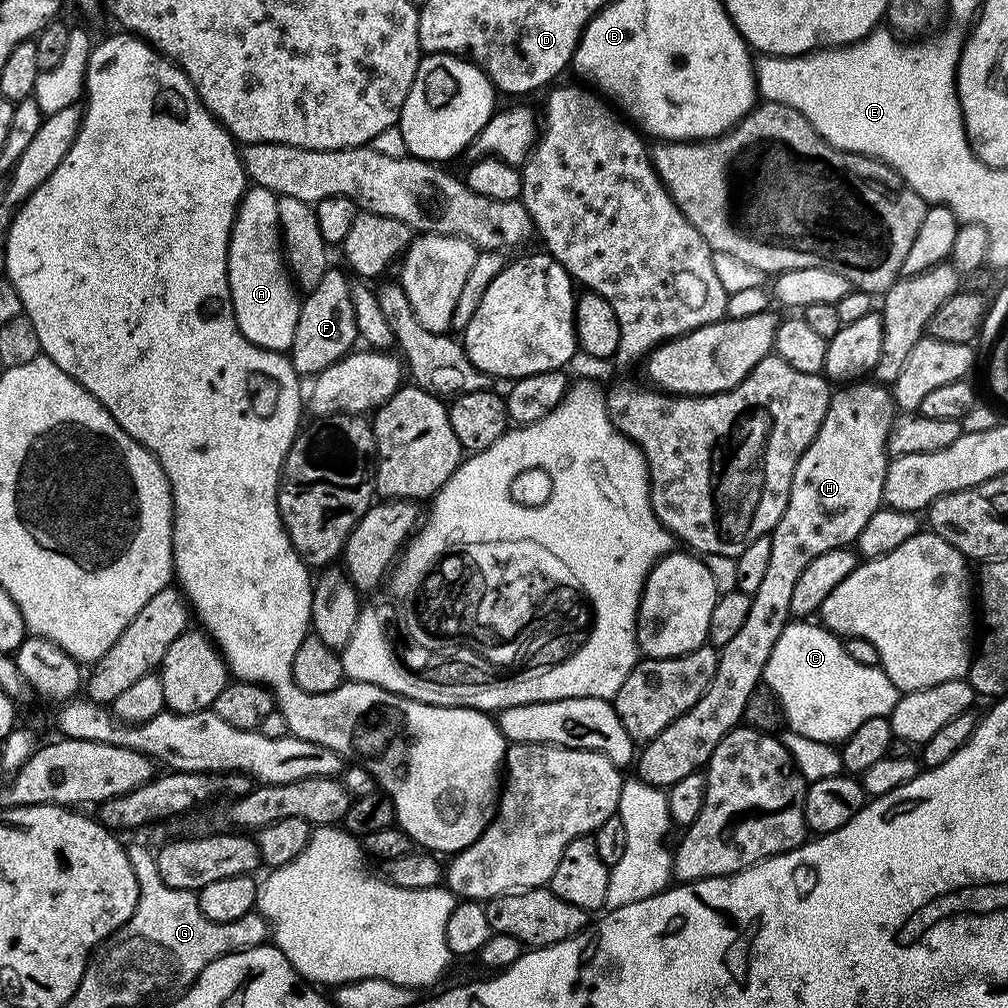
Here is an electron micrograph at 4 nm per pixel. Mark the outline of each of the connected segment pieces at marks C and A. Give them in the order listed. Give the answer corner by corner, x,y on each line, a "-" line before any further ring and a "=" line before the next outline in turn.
812,622
788,623
782,634
778,634
778,642
774,642
774,650
770,650
770,658
764,667
763,683
778,698
787,727
798,734
806,734
806,738
836,744
854,734
854,730
858,730
858,726
862,726
866,718
891,717
902,693
894,686
894,682
890,682
884,669
854,662
854,658
850,658
845,650
841,637
835,632
829,632
819,623
808,623
=
252,186
245,191
244,197
240,200
236,220
232,223
232,237
228,243
228,285
238,330
242,330
242,334
246,334
250,342
266,350
287,353
294,342
294,326
298,326
300,300
298,295
296,296
297,289
289,273
285,251
282,247
278,198
270,190

